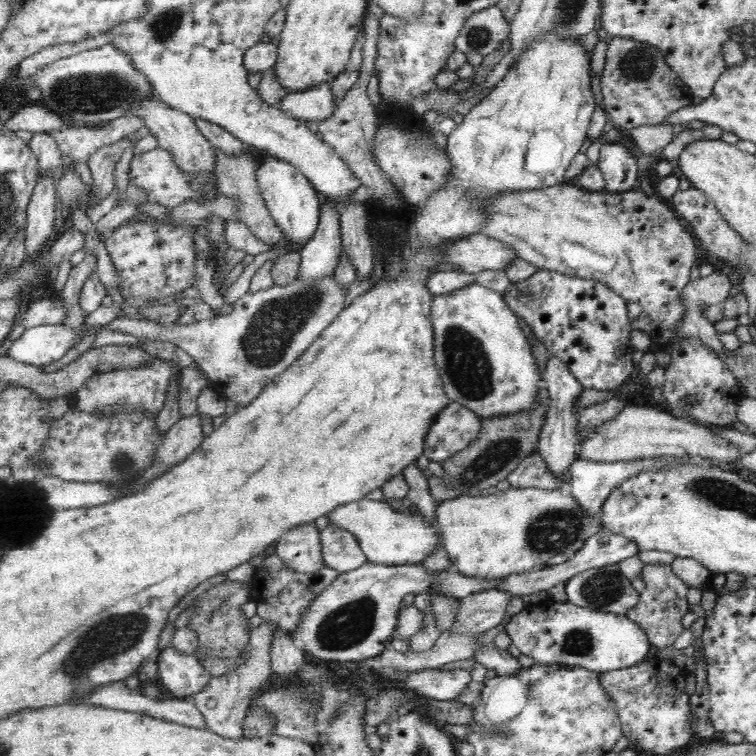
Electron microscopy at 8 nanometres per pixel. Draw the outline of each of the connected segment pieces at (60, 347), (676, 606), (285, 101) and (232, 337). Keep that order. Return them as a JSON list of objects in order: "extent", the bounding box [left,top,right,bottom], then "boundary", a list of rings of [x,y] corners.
[{"extent":[6,324,88,367],"boundary":[[[65,324],[26,327],[21,338],[13,341],[6,355],[43,367],[60,360],[68,350],[80,344],[86,334],[88,328],[84,324],[80,328],[70,328]]]},{"extent":[626,564,688,648],"boundary":[[[647,564],[643,570],[645,589],[639,593],[639,600],[628,610],[626,615],[639,622],[645,628],[649,641],[658,648],[664,648],[674,644],[674,640],[682,634],[684,626],[682,618],[688,612],[688,587],[674,574],[671,566]]]},{"extent":[281,82,334,120],"boundary":[[[330,82],[317,84],[304,92],[288,93],[281,100],[283,110],[297,119],[324,120],[332,116],[334,99]]]},{"extent":[94,275,348,409],"boundary":[[[335,275],[308,282],[298,277],[285,286],[273,285],[256,292],[249,290],[232,302],[233,310],[225,316],[212,316],[192,321],[192,324],[112,318],[112,322],[96,326],[94,332],[100,332],[104,326],[114,332],[170,342],[180,347],[203,369],[210,385],[222,395],[226,394],[240,409],[250,404],[264,390],[265,384],[272,382],[312,346],[321,332],[343,311],[346,296],[348,288],[340,285]]]}]

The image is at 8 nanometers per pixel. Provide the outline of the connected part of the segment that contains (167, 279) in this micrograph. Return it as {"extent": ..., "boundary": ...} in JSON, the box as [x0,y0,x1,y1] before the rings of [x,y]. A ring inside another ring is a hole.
{"extent":[105,223,196,301],"boundary":[[[124,223],[106,238],[105,244],[122,281],[125,298],[158,298],[160,301],[177,296],[182,290],[196,286],[195,242],[191,228],[168,223]]]}

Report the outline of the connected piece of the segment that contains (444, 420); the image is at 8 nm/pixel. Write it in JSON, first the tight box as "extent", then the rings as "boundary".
{"extent":[423,401,482,462],"boundary":[[[452,401],[432,423],[423,454],[429,460],[442,462],[475,441],[481,428],[482,417],[463,404]]]}

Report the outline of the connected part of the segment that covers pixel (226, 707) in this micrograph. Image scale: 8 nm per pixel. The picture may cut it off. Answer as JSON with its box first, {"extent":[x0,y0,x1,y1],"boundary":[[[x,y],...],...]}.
{"extent":[194,621,277,738],"boundary":[[[263,621],[254,628],[249,638],[246,660],[232,672],[216,676],[216,678],[212,677],[208,688],[204,688],[204,692],[194,696],[195,706],[204,716],[206,727],[210,732],[228,738],[243,738],[243,723],[251,702],[273,680],[271,648],[272,642],[275,641],[277,628],[275,623],[267,621]]]}

